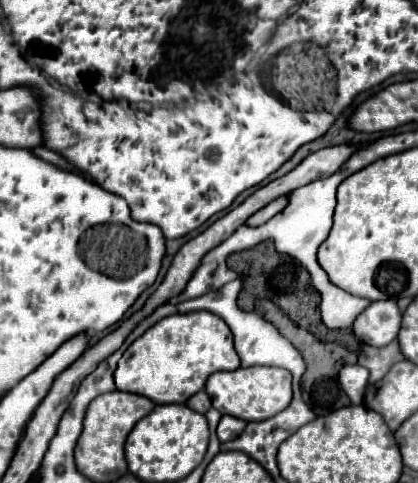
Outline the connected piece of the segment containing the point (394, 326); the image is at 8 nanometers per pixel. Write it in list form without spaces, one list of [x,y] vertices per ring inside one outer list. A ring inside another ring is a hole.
[[[379,300],[365,308],[353,324],[357,336],[369,336],[369,344],[379,348],[397,338],[401,328],[401,310],[395,300]]]

